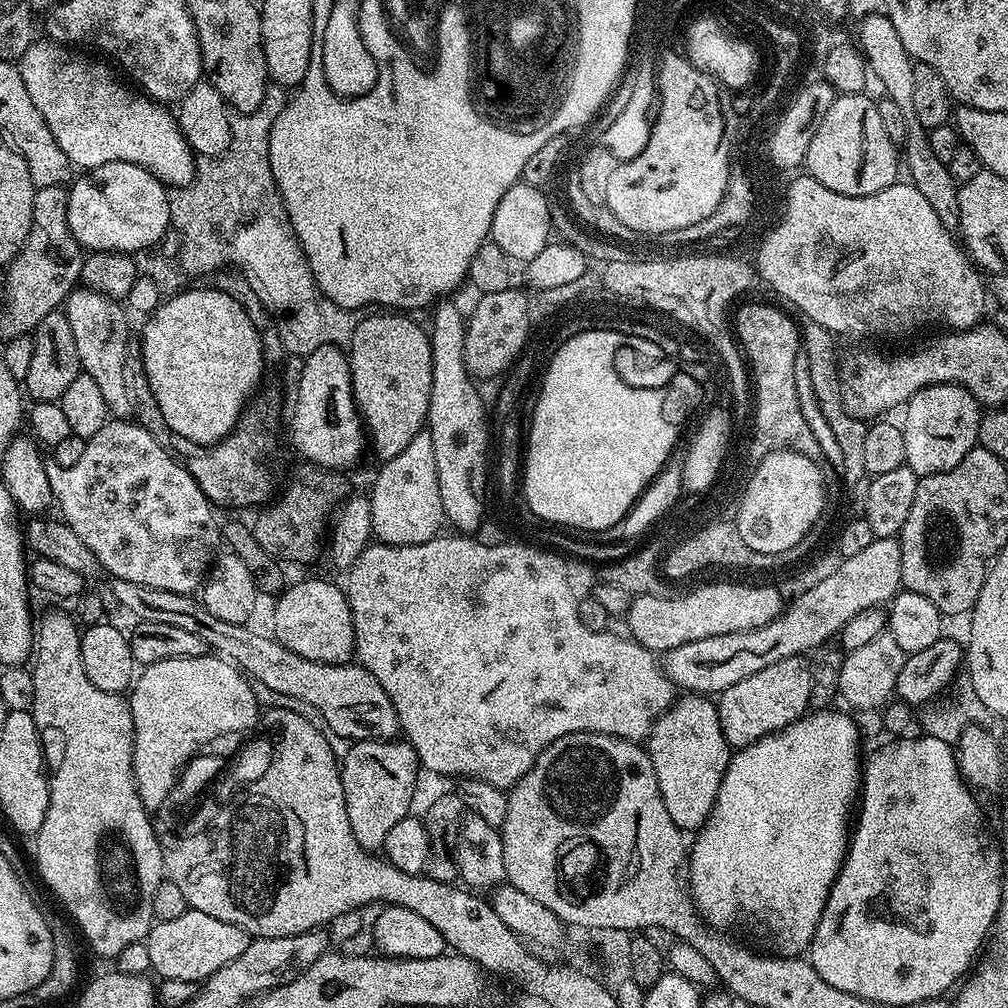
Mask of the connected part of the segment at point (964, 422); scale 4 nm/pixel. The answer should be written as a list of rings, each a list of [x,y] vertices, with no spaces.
[[[939,384],[918,390],[918,394],[908,399],[903,412],[904,464],[912,468],[919,477],[958,466],[958,462],[966,458],[970,449],[977,447],[982,406],[976,401],[974,394],[970,394],[970,390],[962,386]]]

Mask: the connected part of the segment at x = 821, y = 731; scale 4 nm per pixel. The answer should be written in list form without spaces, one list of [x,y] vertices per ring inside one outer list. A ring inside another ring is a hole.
[[[812,710],[800,717],[790,726],[762,737],[745,748],[737,748],[731,753],[726,774],[722,778],[722,786],[718,786],[718,798],[714,798],[714,806],[708,815],[708,821],[695,833],[696,841],[691,841],[690,851],[686,856],[686,875],[688,890],[700,917],[717,930],[726,930],[736,924],[736,916],[748,924],[761,924],[764,936],[773,944],[775,951],[782,956],[799,957],[809,951],[812,939],[816,933],[818,922],[822,918],[822,910],[826,906],[826,898],[832,889],[832,883],[844,865],[844,854],[848,850],[850,839],[850,817],[862,788],[862,741],[860,732],[856,729],[856,721],[847,711]]]

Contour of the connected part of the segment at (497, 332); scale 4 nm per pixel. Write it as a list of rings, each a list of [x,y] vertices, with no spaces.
[[[520,288],[484,293],[464,329],[464,365],[468,367],[469,376],[477,381],[488,380],[491,376],[500,378],[512,368],[527,340],[529,307],[529,293],[527,296]]]

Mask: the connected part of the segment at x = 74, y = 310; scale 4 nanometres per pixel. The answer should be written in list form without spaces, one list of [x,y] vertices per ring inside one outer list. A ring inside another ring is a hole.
[[[83,286],[73,288],[62,305],[66,318],[70,318],[70,330],[74,330],[74,346],[78,346],[80,367],[94,378],[94,382],[98,382],[109,413],[116,418],[128,418],[134,412],[134,389],[126,374],[126,350],[130,337],[124,306],[119,300]]]

